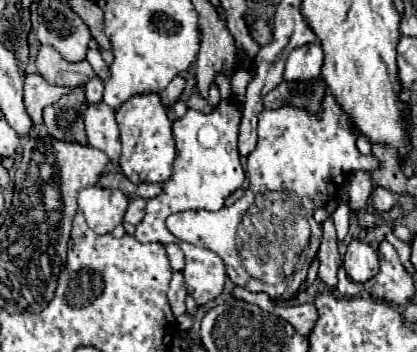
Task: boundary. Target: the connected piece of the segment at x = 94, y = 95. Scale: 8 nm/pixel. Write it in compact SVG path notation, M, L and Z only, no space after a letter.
M92 78L90 82L86 82L86 98L90 104L100 104L102 102L102 90L104 90L104 82L100 78Z

